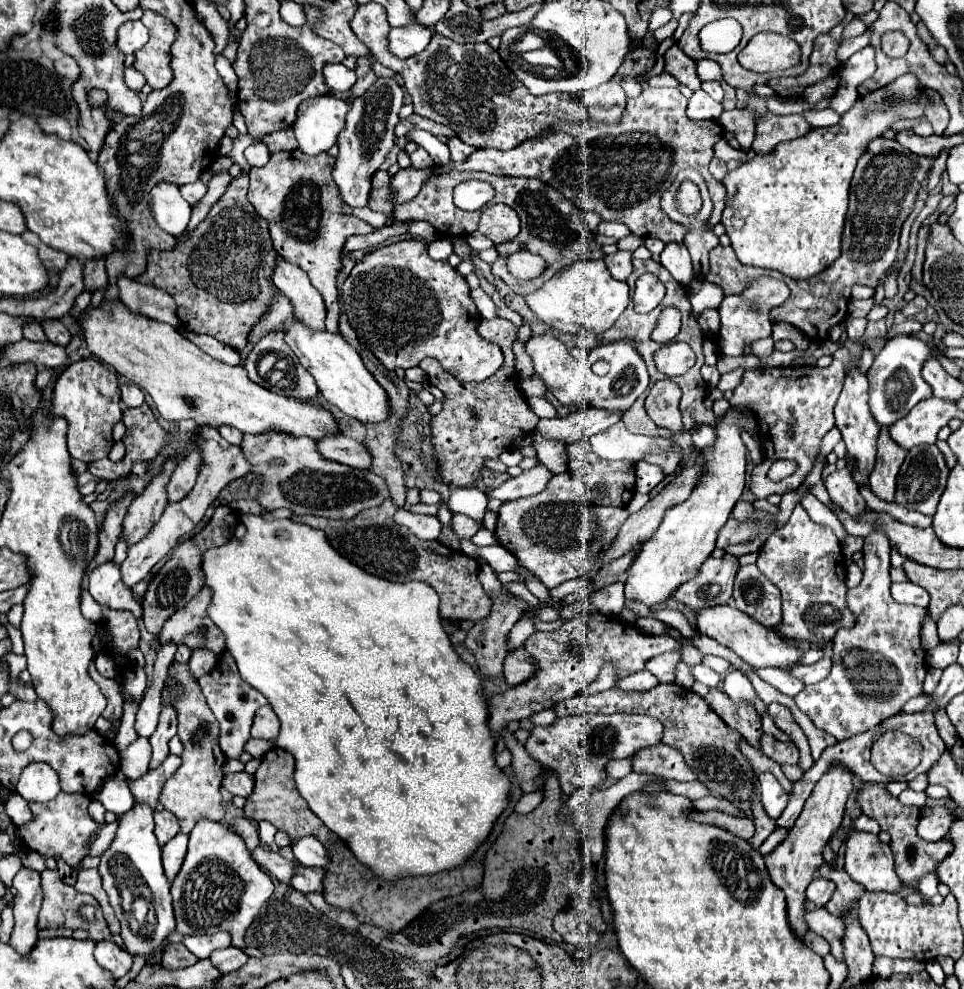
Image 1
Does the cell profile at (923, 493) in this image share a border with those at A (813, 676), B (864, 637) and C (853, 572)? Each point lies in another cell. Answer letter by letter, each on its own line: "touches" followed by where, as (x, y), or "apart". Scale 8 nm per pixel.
A: apart
B: apart
C: apart

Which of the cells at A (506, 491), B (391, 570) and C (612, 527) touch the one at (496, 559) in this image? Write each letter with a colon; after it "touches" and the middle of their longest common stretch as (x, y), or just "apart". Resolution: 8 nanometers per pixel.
A: apart
B: touches (467, 554)
C: touches (514, 554)

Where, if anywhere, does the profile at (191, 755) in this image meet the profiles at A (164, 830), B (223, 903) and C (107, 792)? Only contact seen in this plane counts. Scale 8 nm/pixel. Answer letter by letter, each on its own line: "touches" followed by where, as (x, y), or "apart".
A: touches (175, 818)
B: touches (204, 819)
C: apart

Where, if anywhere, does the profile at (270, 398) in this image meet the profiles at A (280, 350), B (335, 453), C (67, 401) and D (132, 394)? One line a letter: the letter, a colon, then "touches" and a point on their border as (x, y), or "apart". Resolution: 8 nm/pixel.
A: touches (272, 390)
B: touches (328, 436)
C: touches (109, 367)
D: touches (136, 385)

